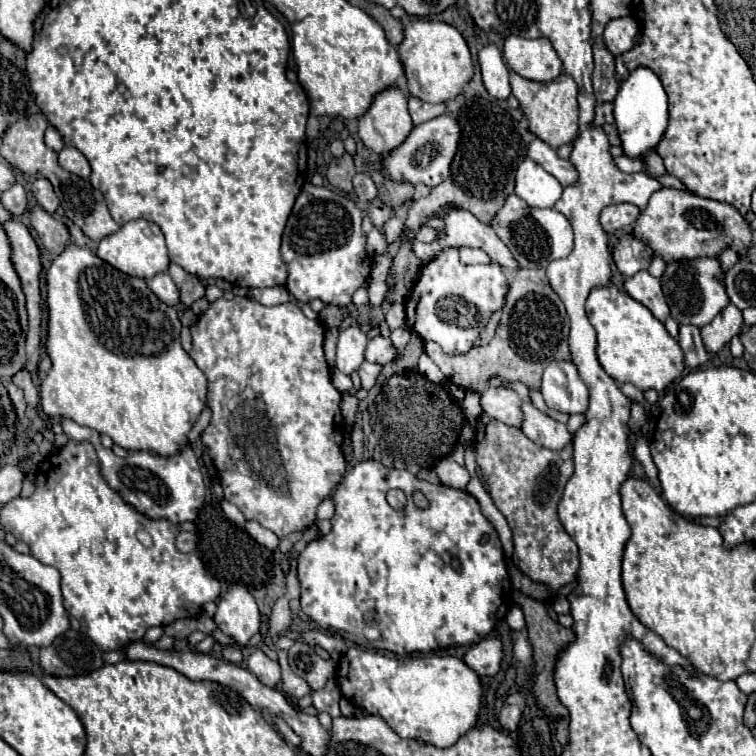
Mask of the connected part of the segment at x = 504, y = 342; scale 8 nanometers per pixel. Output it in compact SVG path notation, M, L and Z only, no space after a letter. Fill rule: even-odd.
M518 269L510 281L502 319L488 345L472 347L466 355L444 355L440 345L426 343L426 355L444 371L444 375L464 391L484 391L484 387L502 387L522 381L528 389L540 389L540 377L552 361L572 361L568 349L570 321L564 303L548 283L546 269Z

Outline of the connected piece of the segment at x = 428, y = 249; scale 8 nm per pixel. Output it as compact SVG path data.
M448 203L446 205L446 237L440 243L432 245L412 245L412 251L422 259L430 259L440 247L476 247L490 255L492 261L500 263L508 269L518 269L516 259L512 253L500 243L498 235L488 227L488 223L478 221L470 211Z

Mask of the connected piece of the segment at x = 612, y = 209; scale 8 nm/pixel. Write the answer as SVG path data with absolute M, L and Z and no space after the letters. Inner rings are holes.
M618 203L618 205L608 205L600 213L600 225L606 233L614 233L618 229L630 229L632 223L636 221L640 209L630 203Z

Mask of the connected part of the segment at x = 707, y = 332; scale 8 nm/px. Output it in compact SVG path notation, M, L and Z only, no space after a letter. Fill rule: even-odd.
M728 305L720 311L712 323L702 327L702 341L708 353L718 353L734 335L742 329L742 311L738 307Z

